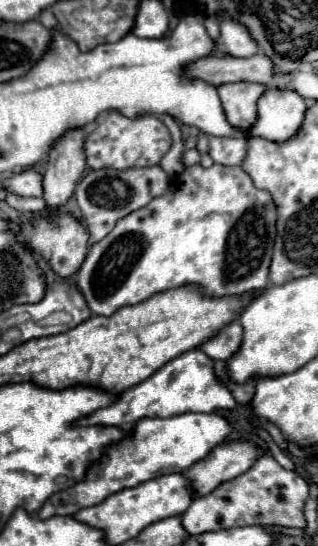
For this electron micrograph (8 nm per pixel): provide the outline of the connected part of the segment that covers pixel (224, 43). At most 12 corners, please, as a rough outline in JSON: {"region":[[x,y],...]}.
{"region":[[221,19],[219,51],[239,59],[259,53],[249,31]]}

